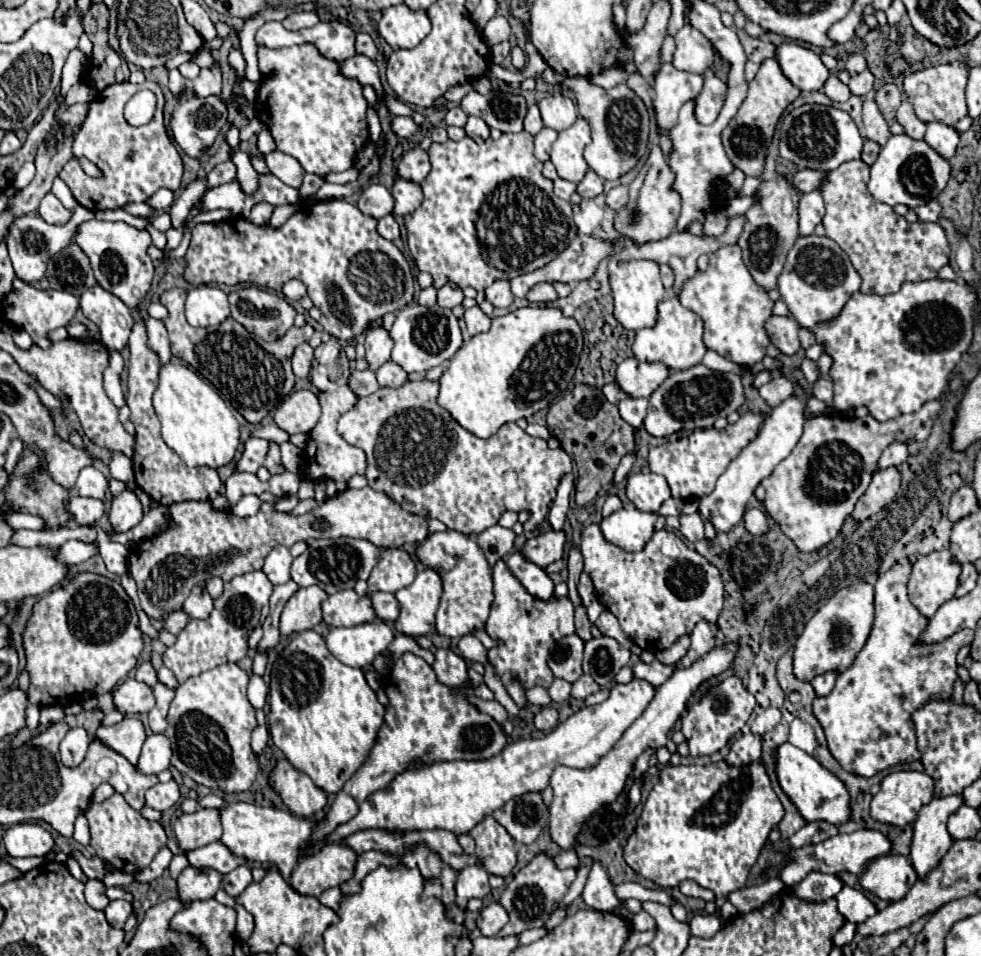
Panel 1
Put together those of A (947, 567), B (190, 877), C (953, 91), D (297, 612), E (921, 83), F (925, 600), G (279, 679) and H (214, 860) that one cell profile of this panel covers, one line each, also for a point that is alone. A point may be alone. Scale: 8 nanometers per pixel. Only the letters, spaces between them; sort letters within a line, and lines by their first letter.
A F
B
C E
D
G
H

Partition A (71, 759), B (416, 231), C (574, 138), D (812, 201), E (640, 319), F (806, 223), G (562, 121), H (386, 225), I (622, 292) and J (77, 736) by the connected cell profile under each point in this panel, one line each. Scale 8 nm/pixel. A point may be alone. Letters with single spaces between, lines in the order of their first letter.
A J
B
C
D F
E I
G
H

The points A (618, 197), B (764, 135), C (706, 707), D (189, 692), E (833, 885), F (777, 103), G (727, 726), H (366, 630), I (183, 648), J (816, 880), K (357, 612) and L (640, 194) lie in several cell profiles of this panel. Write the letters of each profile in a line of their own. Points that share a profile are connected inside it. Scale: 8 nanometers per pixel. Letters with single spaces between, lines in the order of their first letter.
A
B F
C G
D
E J
H
I
K
L

